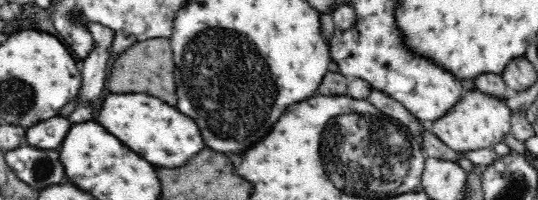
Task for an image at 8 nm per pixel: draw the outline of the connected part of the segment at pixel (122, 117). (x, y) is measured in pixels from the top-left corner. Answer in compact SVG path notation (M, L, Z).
M109 94L105 98L103 110L97 116L97 122L156 168L181 167L191 156L205 148L205 141L201 139L201 129L197 126L197 121L181 114L177 108L165 104L155 96Z

